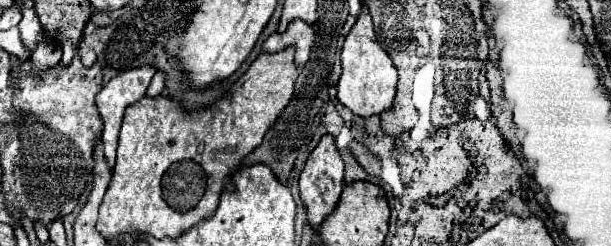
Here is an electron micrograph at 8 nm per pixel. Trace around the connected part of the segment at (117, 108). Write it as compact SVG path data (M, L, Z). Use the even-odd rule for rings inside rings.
M141 65L137 69L129 69L113 77L97 95L97 107L103 117L105 159L111 167L115 165L115 151L119 141L119 127L123 123L123 113L131 103L139 101L139 97L145 95L155 73L155 65Z

